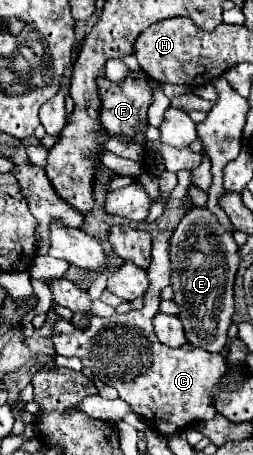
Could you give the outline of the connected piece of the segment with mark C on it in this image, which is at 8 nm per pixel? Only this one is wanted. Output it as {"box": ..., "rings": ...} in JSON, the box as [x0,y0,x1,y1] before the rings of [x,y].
{"box":[52,231,226,437],"rings":[[[160,231],[154,237],[154,247],[152,247],[152,263],[148,267],[148,291],[144,293],[144,307],[140,311],[128,311],[122,315],[112,315],[112,317],[92,317],[92,323],[86,331],[80,331],[76,327],[72,327],[72,323],[58,319],[52,327],[52,343],[58,355],[64,357],[78,357],[82,361],[84,367],[88,367],[94,375],[98,375],[106,385],[114,387],[120,395],[122,401],[126,401],[132,411],[140,417],[144,417],[150,429],[154,429],[156,433],[170,437],[180,433],[186,427],[192,427],[200,421],[210,421],[212,417],[218,415],[212,399],[210,399],[210,389],[216,383],[216,377],[222,377],[226,373],[226,361],[224,355],[220,353],[206,353],[204,349],[198,347],[188,347],[188,343],[184,343],[182,347],[166,347],[156,339],[154,327],[152,327],[152,319],[154,315],[160,311],[160,291],[164,287],[170,285],[170,275],[172,275],[172,267],[170,267],[170,255],[168,255],[168,243],[170,243],[172,231]]]}

